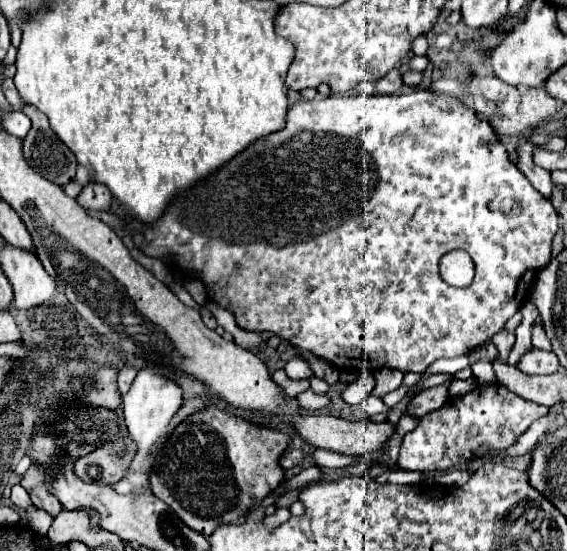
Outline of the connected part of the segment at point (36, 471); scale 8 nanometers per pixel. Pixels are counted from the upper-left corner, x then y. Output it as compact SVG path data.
M32 463L32 467L26 471L26 475L22 477L20 485L28 491L32 503L38 509L48 511L52 517L56 517L62 511L60 501L56 501L56 497L48 491L50 485L54 481L54 471L50 465L40 465L40 463Z

